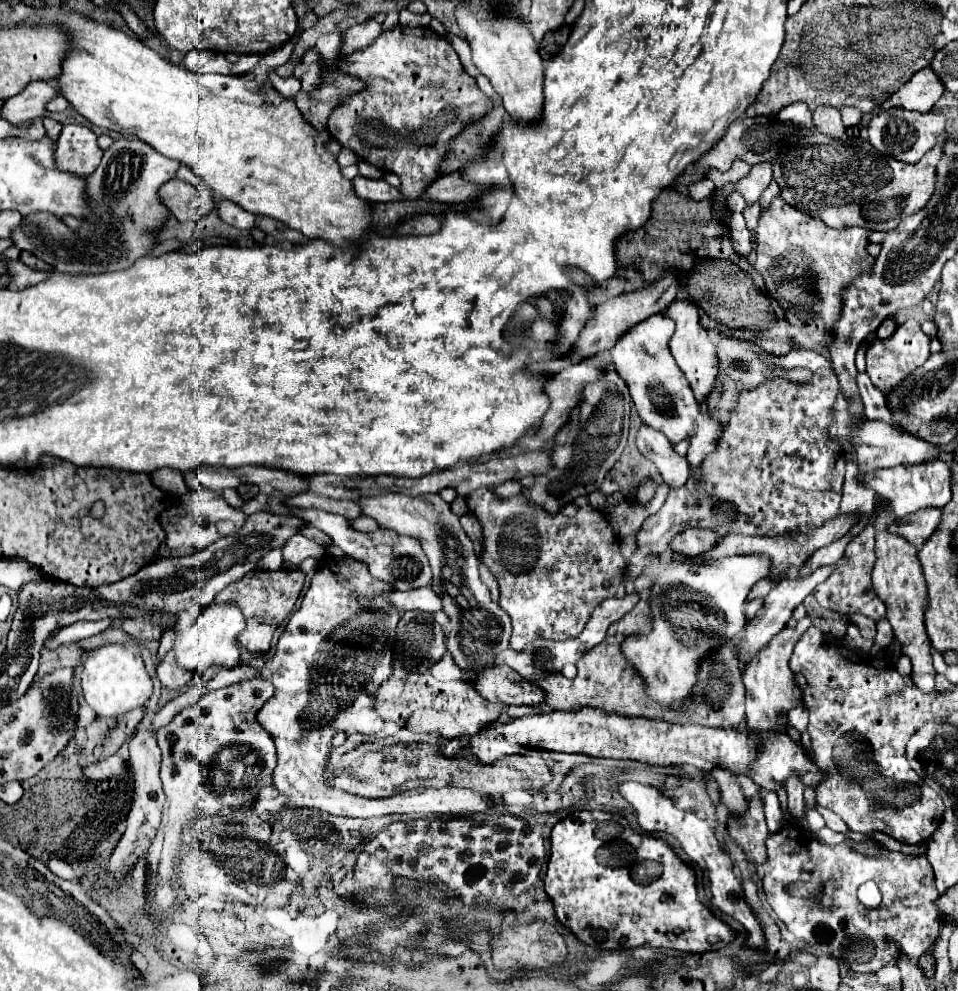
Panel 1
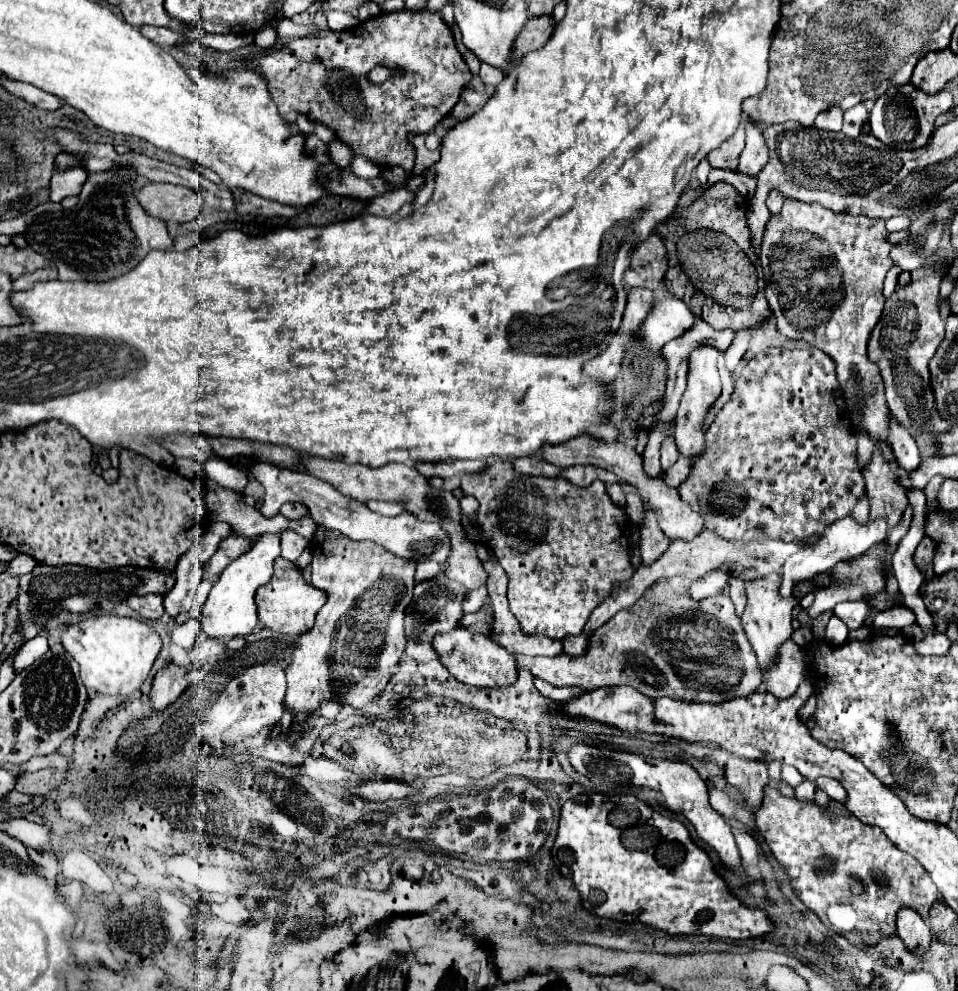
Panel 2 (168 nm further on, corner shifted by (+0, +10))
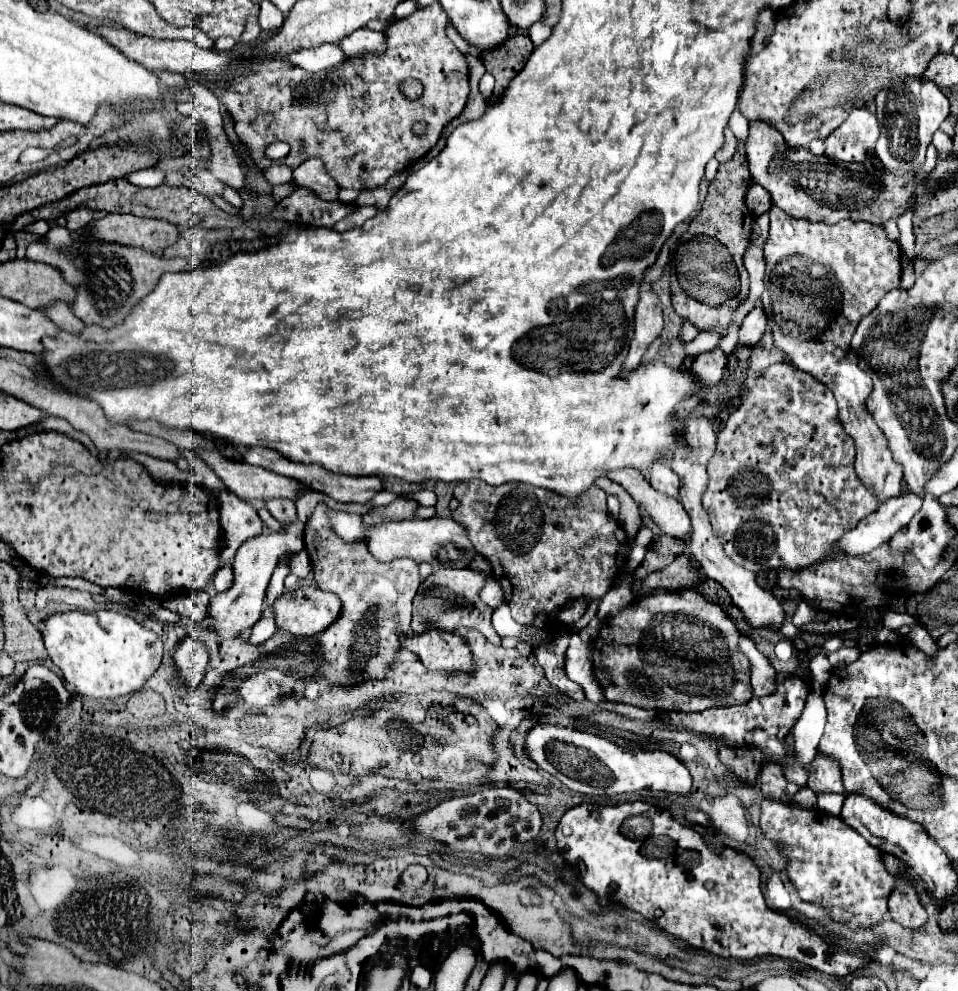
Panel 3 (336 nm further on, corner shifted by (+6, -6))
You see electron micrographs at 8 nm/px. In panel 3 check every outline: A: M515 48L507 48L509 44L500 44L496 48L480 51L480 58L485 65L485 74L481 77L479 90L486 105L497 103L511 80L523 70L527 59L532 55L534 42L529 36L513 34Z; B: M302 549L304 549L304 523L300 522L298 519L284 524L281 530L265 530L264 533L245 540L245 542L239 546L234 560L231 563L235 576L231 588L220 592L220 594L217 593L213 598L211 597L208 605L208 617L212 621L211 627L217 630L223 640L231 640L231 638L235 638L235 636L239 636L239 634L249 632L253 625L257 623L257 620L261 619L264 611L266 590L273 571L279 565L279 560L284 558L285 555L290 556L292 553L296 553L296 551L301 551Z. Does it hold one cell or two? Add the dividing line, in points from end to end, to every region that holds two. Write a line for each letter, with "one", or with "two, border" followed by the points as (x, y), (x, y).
A: two, border (485, 71), (496, 81), (488, 99)
B: one

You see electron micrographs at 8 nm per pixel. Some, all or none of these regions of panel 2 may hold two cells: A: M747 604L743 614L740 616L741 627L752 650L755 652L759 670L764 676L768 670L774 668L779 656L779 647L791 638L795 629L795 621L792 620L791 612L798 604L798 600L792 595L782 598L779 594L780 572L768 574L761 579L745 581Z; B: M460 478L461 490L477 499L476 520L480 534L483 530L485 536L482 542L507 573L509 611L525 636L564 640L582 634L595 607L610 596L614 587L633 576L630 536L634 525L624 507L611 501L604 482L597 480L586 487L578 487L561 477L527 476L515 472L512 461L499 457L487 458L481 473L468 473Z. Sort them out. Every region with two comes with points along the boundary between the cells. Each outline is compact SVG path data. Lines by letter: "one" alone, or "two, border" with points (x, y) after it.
A: one
B: one

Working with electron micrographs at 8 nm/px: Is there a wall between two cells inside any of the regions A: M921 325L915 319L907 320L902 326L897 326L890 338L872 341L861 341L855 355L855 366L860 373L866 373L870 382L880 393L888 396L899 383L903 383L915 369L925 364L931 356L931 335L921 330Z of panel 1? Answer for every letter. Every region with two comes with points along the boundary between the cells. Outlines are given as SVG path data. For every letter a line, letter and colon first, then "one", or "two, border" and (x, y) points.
A: two, border (871, 342), (865, 352), (866, 372)

